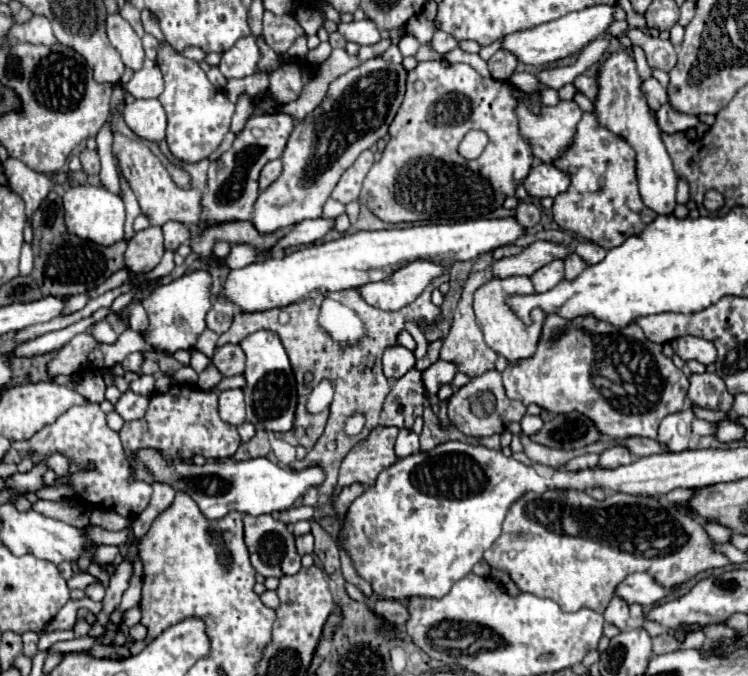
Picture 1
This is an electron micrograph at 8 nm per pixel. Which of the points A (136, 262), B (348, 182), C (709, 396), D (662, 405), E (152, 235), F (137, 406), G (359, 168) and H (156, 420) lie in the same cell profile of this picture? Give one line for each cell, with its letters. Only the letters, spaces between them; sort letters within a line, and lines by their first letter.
A E
B G
C
D
F
H

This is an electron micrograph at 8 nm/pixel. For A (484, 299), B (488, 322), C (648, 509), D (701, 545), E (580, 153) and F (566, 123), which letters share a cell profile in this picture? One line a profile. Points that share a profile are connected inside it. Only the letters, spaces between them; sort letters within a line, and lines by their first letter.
A B
C D
E
F

